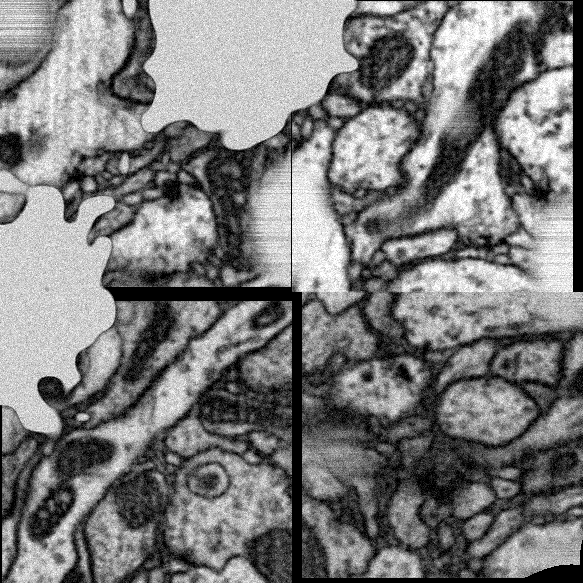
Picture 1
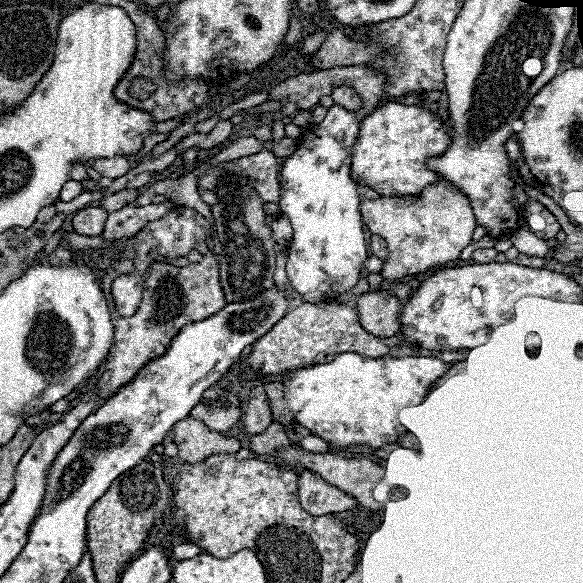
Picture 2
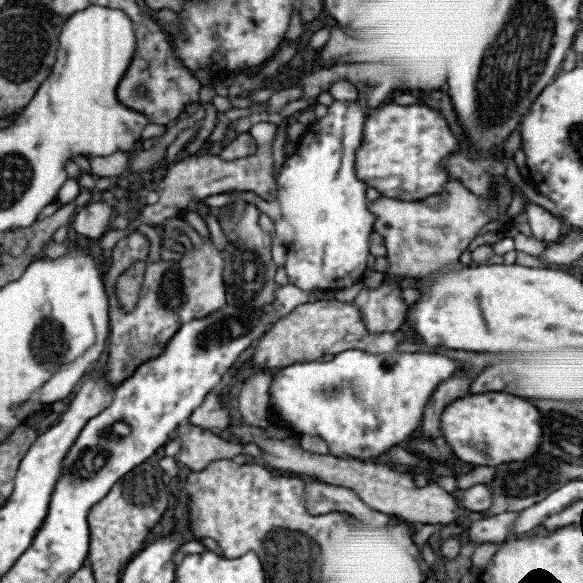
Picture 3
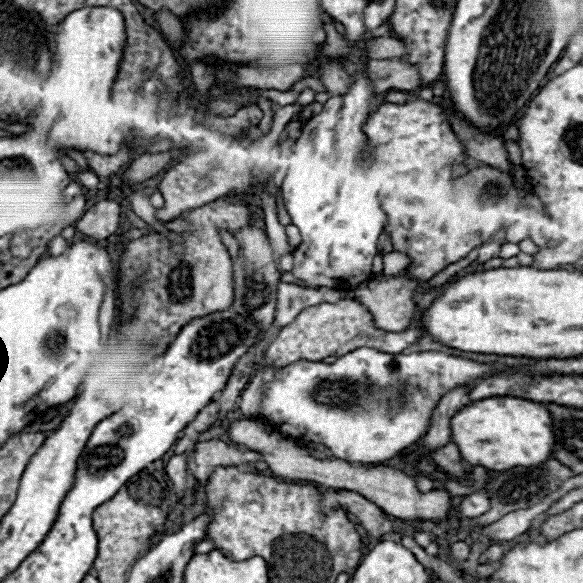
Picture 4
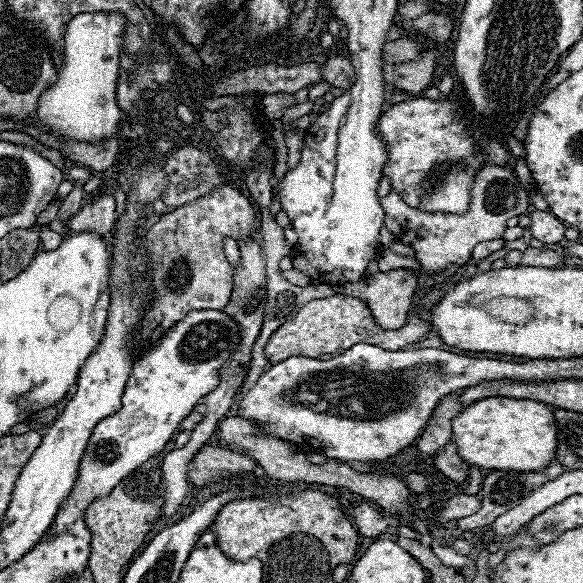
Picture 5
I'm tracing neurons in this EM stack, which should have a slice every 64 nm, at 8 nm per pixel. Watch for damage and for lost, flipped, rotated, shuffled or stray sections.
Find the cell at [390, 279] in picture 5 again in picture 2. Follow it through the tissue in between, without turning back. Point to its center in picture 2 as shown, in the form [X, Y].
[380, 313]

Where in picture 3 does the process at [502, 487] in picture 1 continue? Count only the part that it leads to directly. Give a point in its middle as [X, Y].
[479, 499]

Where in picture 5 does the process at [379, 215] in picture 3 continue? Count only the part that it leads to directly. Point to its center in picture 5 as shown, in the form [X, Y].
[438, 240]

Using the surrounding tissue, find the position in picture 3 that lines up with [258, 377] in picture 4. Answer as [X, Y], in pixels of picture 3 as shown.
[253, 375]

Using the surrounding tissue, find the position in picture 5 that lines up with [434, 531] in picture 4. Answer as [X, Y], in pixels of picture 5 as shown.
[429, 529]

